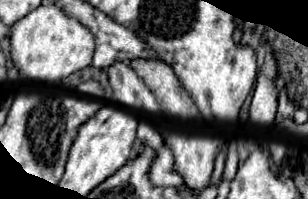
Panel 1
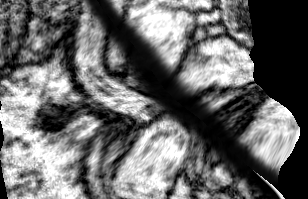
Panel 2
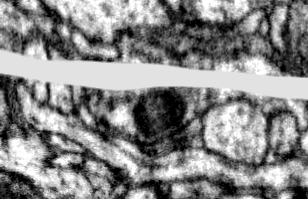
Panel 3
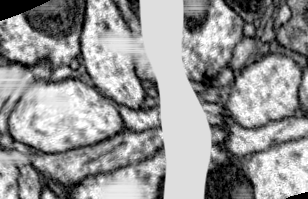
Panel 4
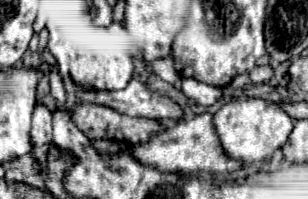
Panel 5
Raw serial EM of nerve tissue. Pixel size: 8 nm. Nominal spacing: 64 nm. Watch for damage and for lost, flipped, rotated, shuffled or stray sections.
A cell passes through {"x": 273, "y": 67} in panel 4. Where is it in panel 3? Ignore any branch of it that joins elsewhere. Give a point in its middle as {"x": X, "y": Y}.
{"x": 240, "y": 134}

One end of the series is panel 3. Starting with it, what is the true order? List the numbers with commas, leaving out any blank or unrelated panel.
3, 2, 5, 1, 4

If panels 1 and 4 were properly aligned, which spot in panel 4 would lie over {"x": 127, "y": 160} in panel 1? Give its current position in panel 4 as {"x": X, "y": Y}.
{"x": 74, "y": 43}

